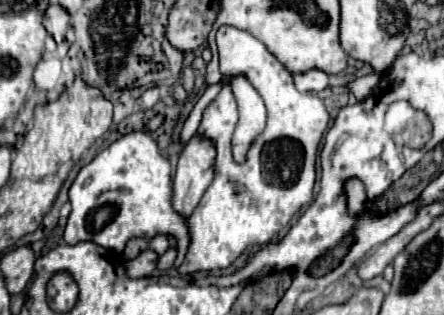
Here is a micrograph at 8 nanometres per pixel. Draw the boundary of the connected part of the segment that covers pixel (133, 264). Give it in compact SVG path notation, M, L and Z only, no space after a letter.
M146 249L136 259L126 261L126 273L128 273L128 277L134 277L134 279L148 277L156 269L156 261L158 261L158 255L154 251Z

